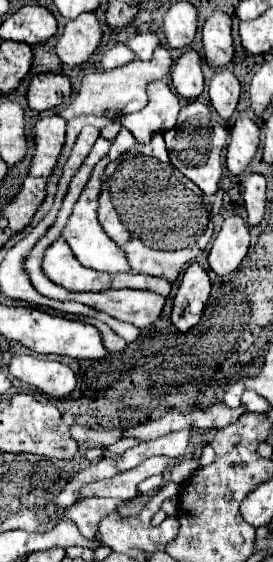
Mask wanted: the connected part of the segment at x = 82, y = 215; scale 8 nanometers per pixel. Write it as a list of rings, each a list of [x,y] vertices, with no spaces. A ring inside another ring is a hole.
[[[122,129],[116,139],[112,141],[112,147],[110,151],[96,163],[80,199],[76,201],[74,209],[72,209],[72,215],[68,219],[68,223],[64,225],[62,229],[62,237],[66,239],[66,243],[70,245],[74,257],[80,261],[80,265],[84,267],[90,267],[90,269],[96,269],[96,271],[108,271],[108,273],[120,273],[120,271],[130,271],[130,265],[128,261],[124,259],[124,253],[120,247],[116,247],[116,243],[112,243],[106,233],[100,229],[100,223],[96,221],[96,201],[98,201],[98,193],[100,193],[100,177],[102,177],[102,171],[104,171],[104,165],[108,165],[108,161],[120,157],[120,153],[132,149],[136,145],[136,139],[132,137],[132,133],[128,129]]]

